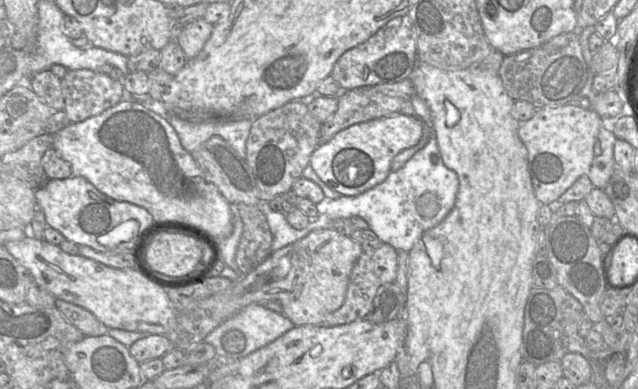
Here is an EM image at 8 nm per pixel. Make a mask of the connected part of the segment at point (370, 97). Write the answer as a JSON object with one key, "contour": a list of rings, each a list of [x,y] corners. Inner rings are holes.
{"contour":[[[371,87],[341,91],[335,113],[321,125],[320,144],[351,125],[400,113],[406,99],[377,92]]]}

